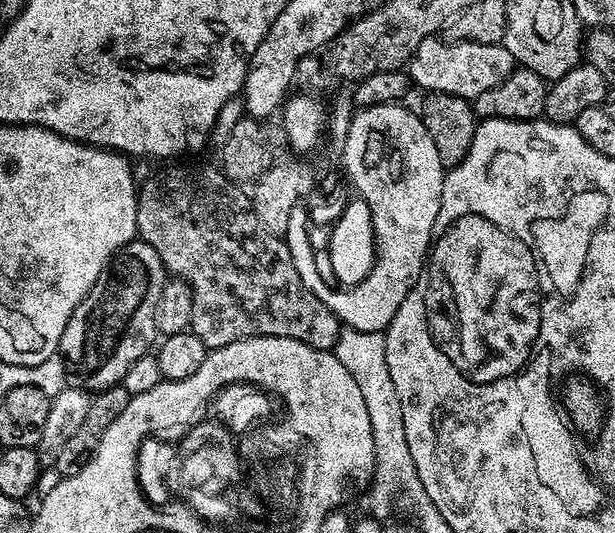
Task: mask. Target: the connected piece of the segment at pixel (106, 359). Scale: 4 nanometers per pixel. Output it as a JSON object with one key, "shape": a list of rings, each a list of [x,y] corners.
{"shape":[[[141,239],[123,245],[110,258],[94,286],[72,311],[58,344],[69,388],[84,389],[91,395],[99,393],[119,384],[128,367],[151,352],[156,341],[154,311],[167,280],[160,255]]]}

